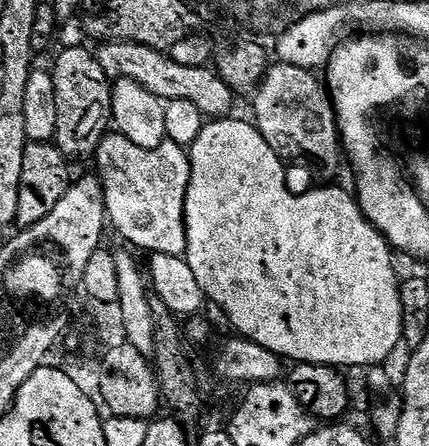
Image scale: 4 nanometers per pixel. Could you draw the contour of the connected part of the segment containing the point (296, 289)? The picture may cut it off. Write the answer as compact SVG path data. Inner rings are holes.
M237 118L212 120L199 129L196 141L190 145L192 169L184 207L184 225L188 235L186 259L190 270L194 270L194 278L198 278L198 286L202 286L205 297L212 300L224 311L224 316L237 328L239 335L246 340L258 342L266 350L285 361L301 364L330 364L333 368L367 369L369 366L380 366L392 356L396 347L401 347L404 331L402 330L402 308L400 302L400 280L396 276L396 268L392 265L393 249L377 228L371 224L360 208L357 197L344 188L336 186L316 186L313 192L304 192L295 196L288 189L288 180L284 177L286 165L283 160L270 150L266 138L257 130L255 123Z

